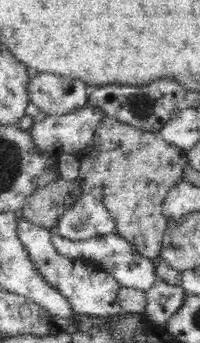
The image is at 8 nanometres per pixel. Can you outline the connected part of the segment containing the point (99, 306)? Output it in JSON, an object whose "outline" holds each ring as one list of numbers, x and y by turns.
{"outline":[[26,219,19,221,19,235,28,247,32,260,38,265,45,279,53,284,68,300,75,314,91,314,92,316,115,317,124,312,120,304,119,292,124,286,106,269,93,261,64,256,52,242,52,232,47,228,33,225]]}

